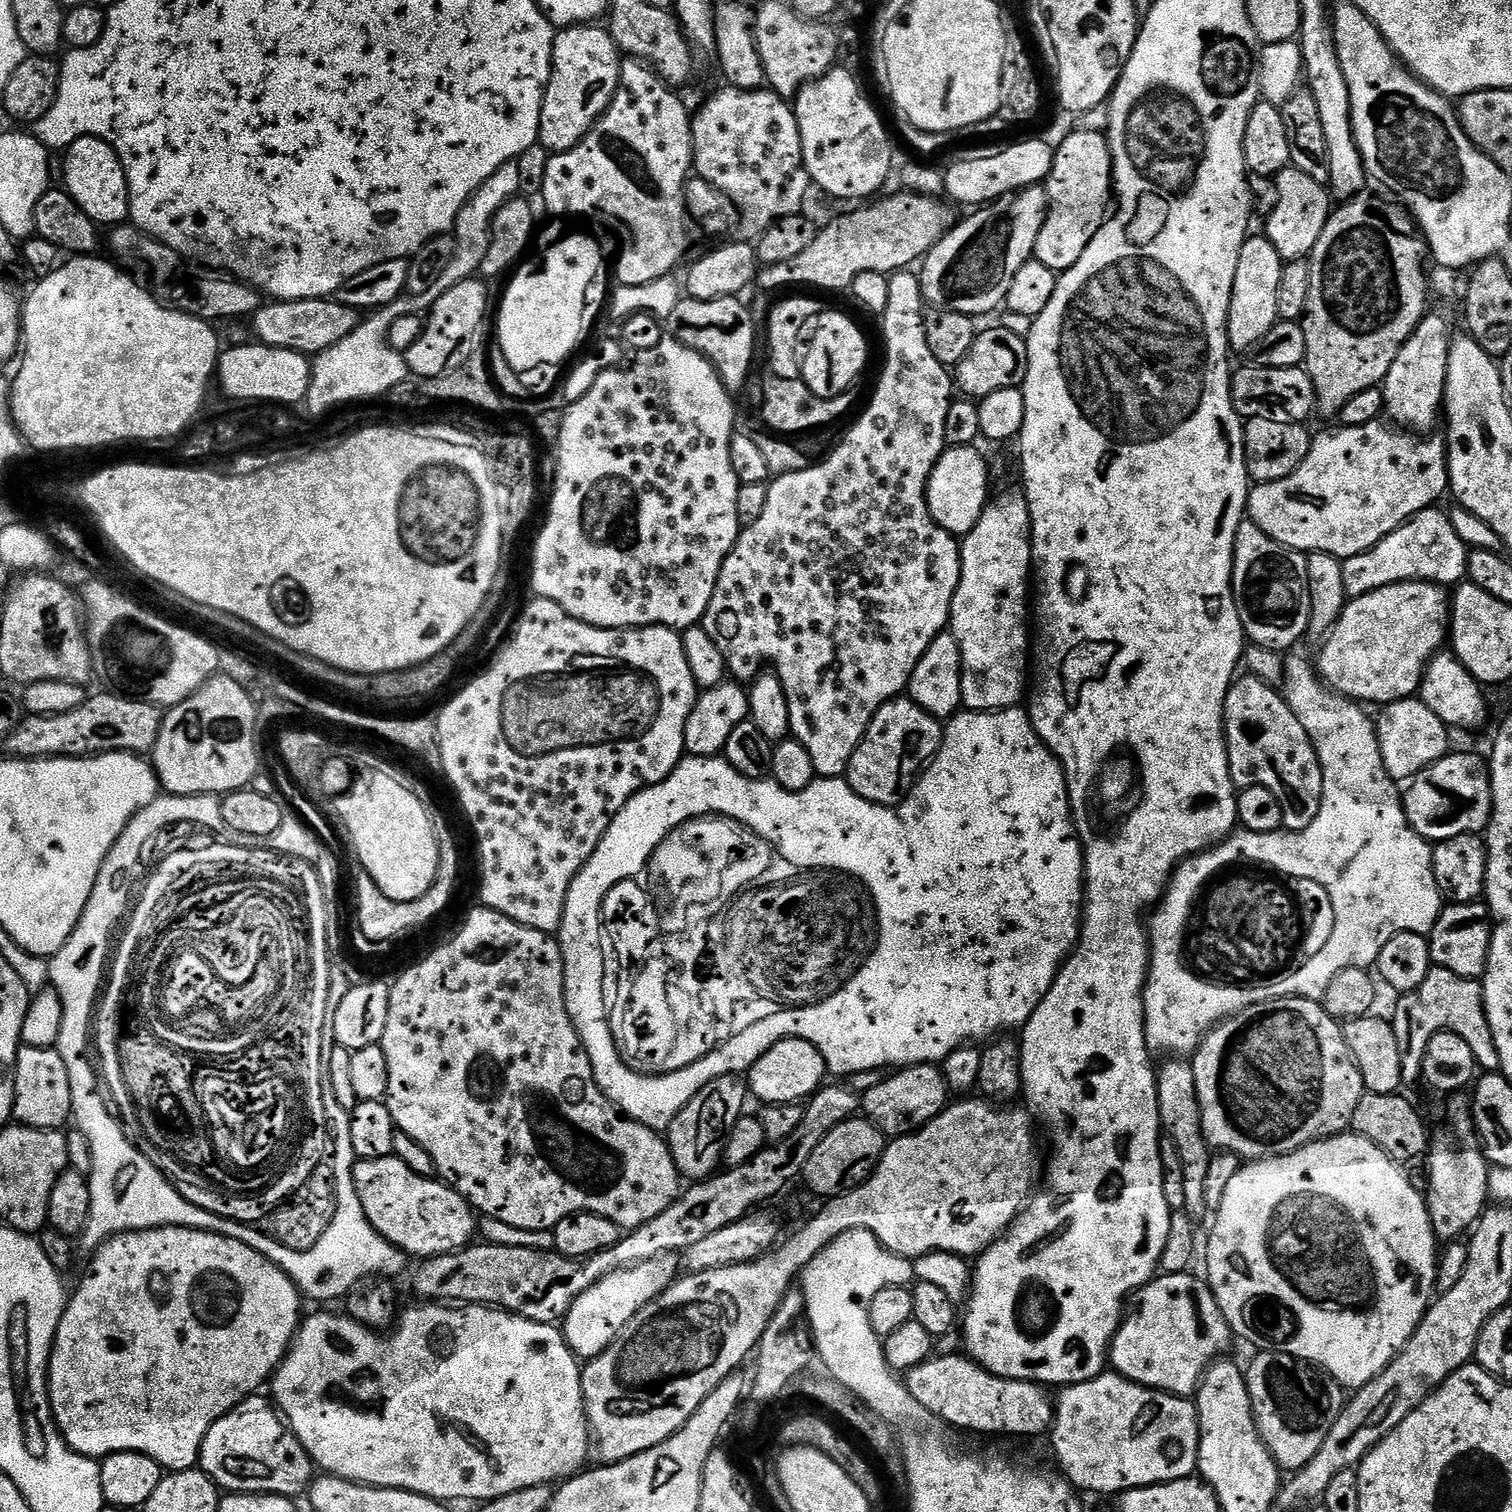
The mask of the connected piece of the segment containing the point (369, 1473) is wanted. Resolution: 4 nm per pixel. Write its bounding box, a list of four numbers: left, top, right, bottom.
[271,1302,590,1502]

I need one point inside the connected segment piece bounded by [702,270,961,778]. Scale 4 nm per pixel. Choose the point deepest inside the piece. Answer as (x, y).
(844, 580)

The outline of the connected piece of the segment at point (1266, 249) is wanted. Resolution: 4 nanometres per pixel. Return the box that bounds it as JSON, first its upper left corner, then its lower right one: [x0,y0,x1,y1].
[1228,235,1285,353]

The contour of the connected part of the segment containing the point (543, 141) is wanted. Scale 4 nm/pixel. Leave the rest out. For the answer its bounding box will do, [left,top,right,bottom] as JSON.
[539,23,622,154]

